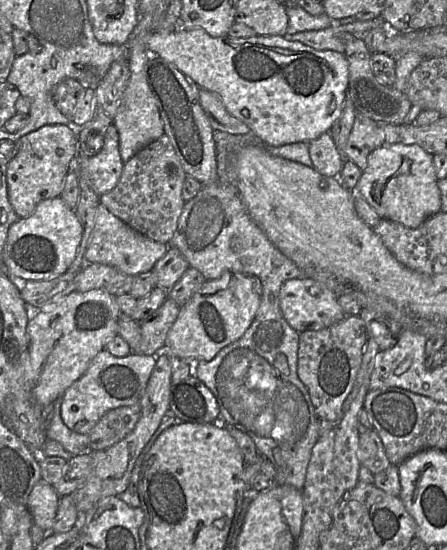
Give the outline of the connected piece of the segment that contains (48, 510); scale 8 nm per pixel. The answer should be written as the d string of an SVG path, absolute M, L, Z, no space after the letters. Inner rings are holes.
M43 479L32 489L27 508L30 511L34 525L45 532L50 532L57 514L60 496L54 486Z

